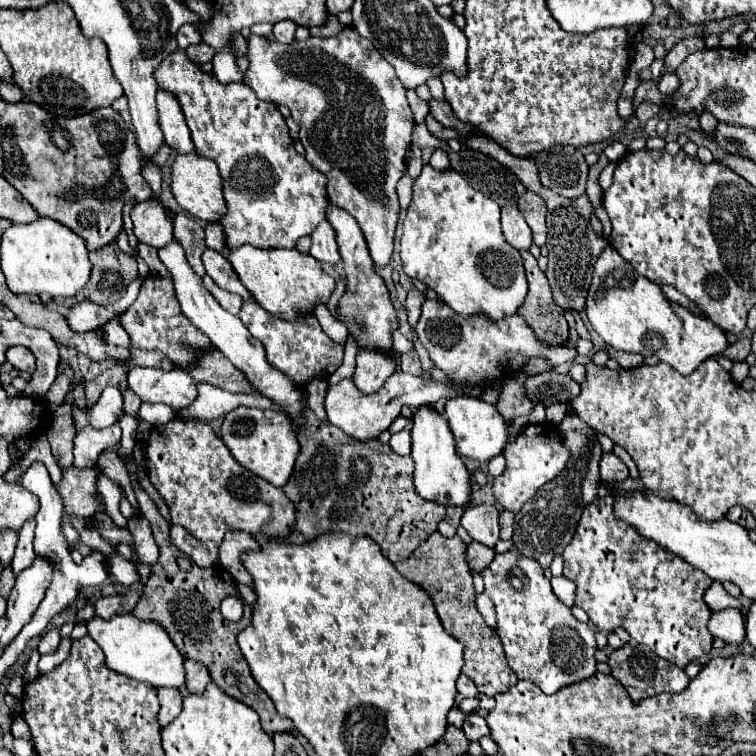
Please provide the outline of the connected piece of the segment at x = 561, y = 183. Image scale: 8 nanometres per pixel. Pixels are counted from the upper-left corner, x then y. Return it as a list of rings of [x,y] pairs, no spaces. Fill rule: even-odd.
[[[558,144],[550,150],[532,154],[530,158],[536,162],[540,182],[546,188],[564,198],[578,198],[586,192],[588,164],[578,148]]]

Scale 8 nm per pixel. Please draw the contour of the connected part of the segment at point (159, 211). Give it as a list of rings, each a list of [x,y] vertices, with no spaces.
[[[154,198],[146,202],[138,202],[132,208],[132,222],[134,222],[134,236],[142,244],[162,248],[174,238],[172,218],[164,210],[164,206]]]

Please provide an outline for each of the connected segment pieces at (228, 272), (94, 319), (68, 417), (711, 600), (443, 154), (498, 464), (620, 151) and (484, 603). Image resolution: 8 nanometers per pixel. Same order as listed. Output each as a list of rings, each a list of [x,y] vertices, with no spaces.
[[[206,248],[202,260],[204,260],[206,274],[208,274],[208,276],[210,276],[210,278],[220,286],[220,288],[238,294],[238,296],[242,298],[242,302],[252,300],[252,294],[242,286],[238,274],[234,272],[234,268],[232,268],[232,264],[228,262],[226,256],[222,256],[222,254],[216,252],[216,250]]]
[[[82,300],[80,304],[72,306],[70,312],[66,314],[68,324],[72,326],[72,330],[96,330],[98,326],[104,326],[106,322],[110,322],[112,318],[116,318],[120,312],[118,306],[108,304],[108,306],[96,306],[90,300]]]
[[[62,404],[54,410],[54,424],[46,436],[48,436],[48,442],[52,446],[52,454],[54,454],[56,462],[62,468],[72,466],[76,426],[74,426],[74,416],[72,416],[70,404]]]
[[[714,582],[714,586],[706,592],[704,596],[706,604],[712,608],[712,610],[724,610],[724,608],[736,608],[736,610],[742,610],[742,604],[738,598],[730,596],[720,582]]]
[[[436,149],[433,152],[429,164],[432,164],[434,168],[438,168],[438,170],[451,169],[447,152],[441,149]]]
[[[498,454],[496,458],[492,458],[492,460],[488,462],[488,474],[496,478],[496,476],[500,476],[500,474],[504,472],[504,466],[506,466],[506,460],[504,460],[502,454]]]
[[[614,140],[614,142],[610,142],[610,144],[606,146],[604,154],[608,156],[610,162],[618,162],[618,160],[626,154],[626,144],[622,144],[620,140]]]
[[[482,592],[482,594],[476,596],[476,606],[478,606],[478,612],[484,616],[486,624],[496,632],[496,612],[494,612],[492,600]]]

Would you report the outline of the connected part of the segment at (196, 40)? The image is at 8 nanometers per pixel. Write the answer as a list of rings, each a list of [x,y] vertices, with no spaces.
[[[184,24],[178,30],[178,44],[180,48],[188,48],[190,44],[200,44],[202,36],[200,36],[200,28],[196,24]]]

